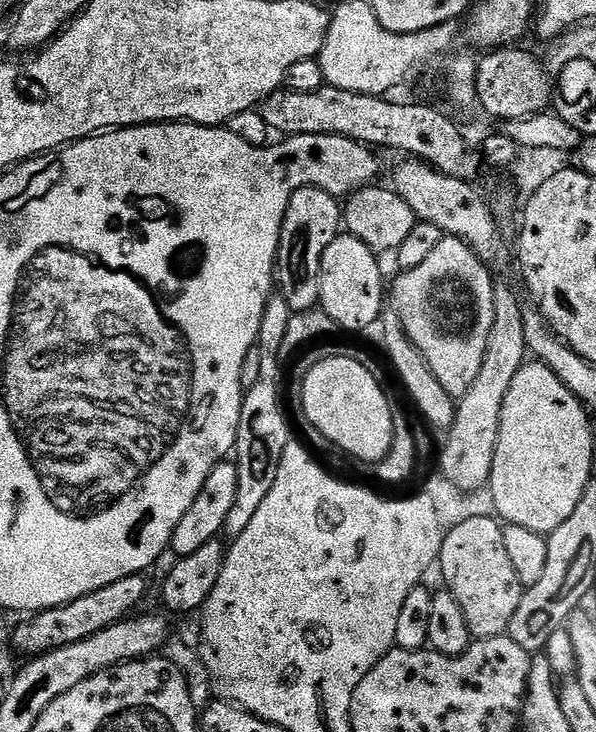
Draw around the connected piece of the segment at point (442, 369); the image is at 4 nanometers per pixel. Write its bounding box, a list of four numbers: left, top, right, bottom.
[390,235,497,398]

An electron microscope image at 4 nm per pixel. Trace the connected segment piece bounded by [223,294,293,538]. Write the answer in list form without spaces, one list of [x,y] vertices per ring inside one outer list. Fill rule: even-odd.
[[[274,294],[266,302],[262,326],[256,339],[262,358],[262,374],[258,374],[258,382],[254,382],[254,386],[245,391],[242,402],[234,449],[234,463],[238,470],[238,498],[234,498],[230,514],[226,514],[223,531],[225,537],[237,538],[250,526],[250,521],[254,514],[258,514],[262,502],[266,502],[266,494],[270,494],[274,487],[274,478],[278,478],[278,466],[282,462],[282,450],[286,450],[290,442],[288,420],[280,405],[280,347],[282,338],[286,338],[286,329],[290,327],[292,315],[290,306],[286,306],[286,298],[279,294]]]

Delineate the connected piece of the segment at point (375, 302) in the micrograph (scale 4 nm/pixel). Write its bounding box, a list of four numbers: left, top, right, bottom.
[319,234,386,332]

